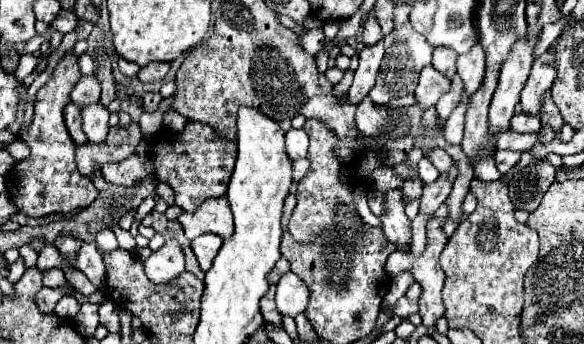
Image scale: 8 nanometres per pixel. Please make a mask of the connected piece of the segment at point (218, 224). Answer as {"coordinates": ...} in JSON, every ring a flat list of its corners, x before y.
{"coordinates":[[209,198,197,208,197,212,183,212,179,216,179,224,183,226,189,240,195,240,197,236,209,232,221,238,231,238,231,208,227,206,225,198]]}

